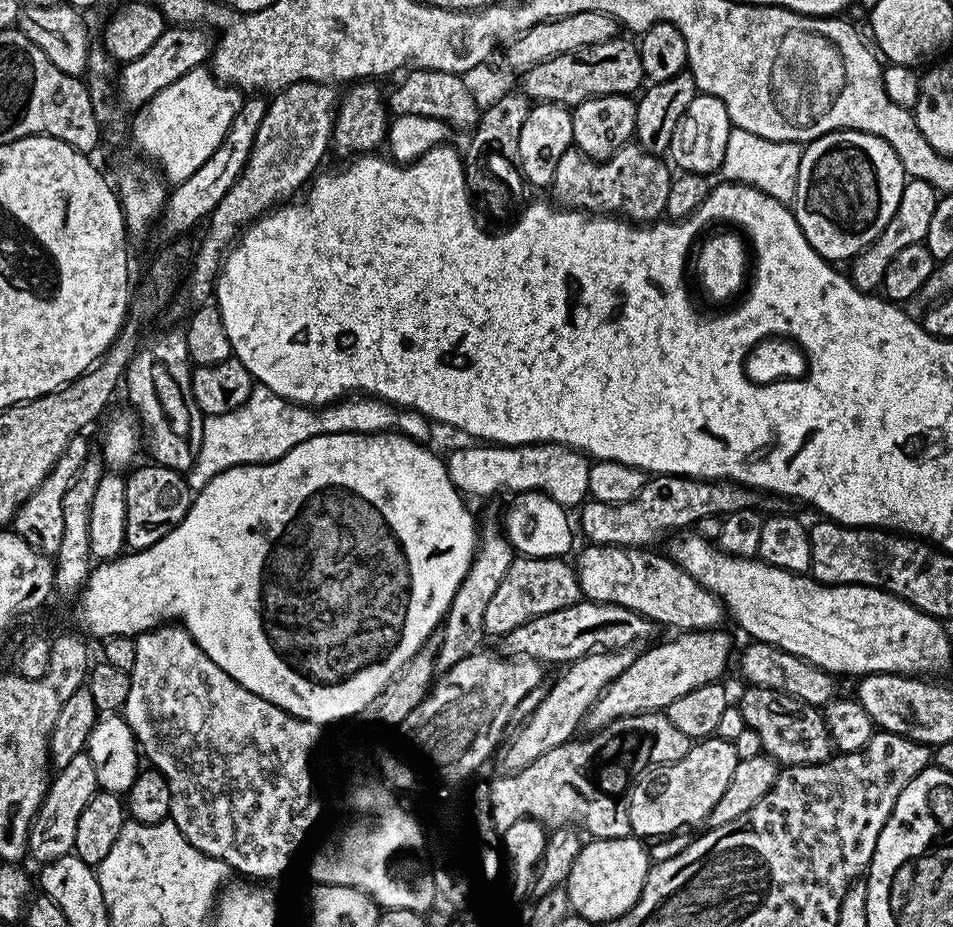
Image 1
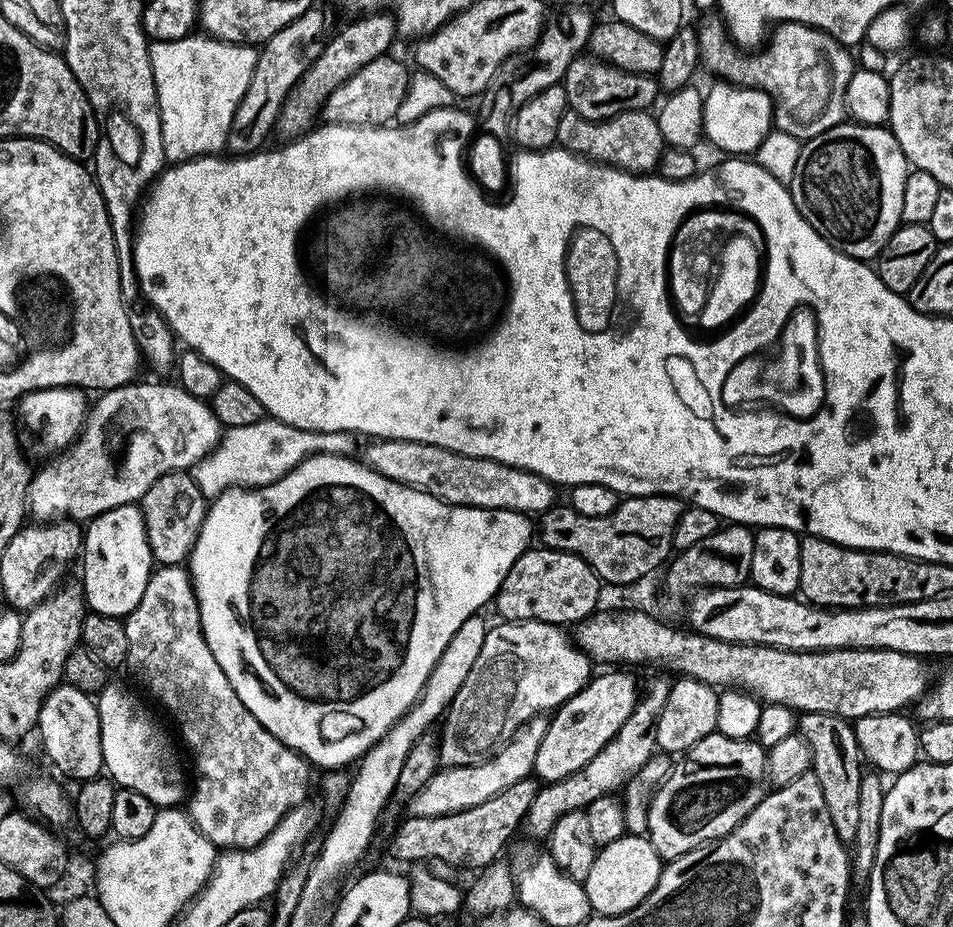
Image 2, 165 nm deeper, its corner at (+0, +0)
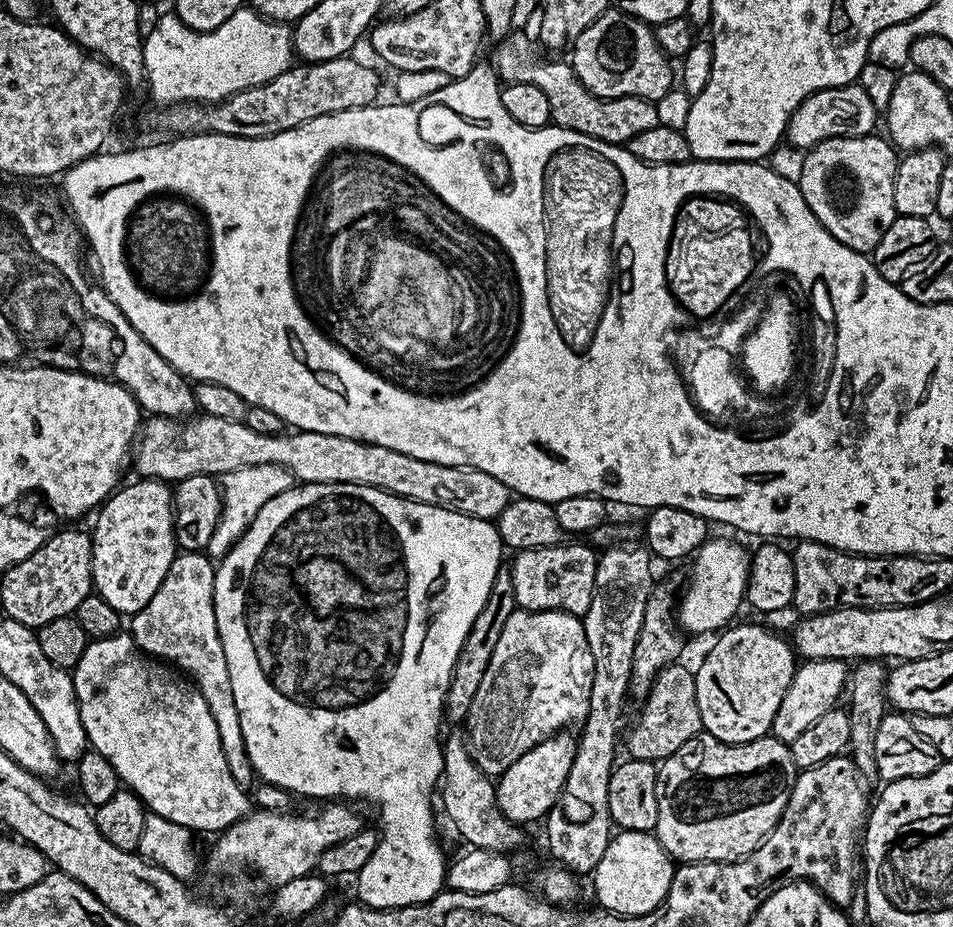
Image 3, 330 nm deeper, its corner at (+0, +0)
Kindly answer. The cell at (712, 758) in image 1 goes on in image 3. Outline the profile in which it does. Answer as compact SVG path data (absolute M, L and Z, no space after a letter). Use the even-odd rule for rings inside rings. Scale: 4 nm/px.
M700 731L686 746L682 746L674 754L670 754L662 761L658 768L658 822L656 823L655 837L665 852L676 862L687 862L690 864L704 864L706 862L725 863L729 860L741 860L743 856L749 856L757 846L770 834L770 830L778 822L786 802L790 798L792 781L796 779L798 769L792 761L792 750L789 745L784 744L777 736L771 734L759 736L745 744L724 744L718 738L714 738L706 731Z

